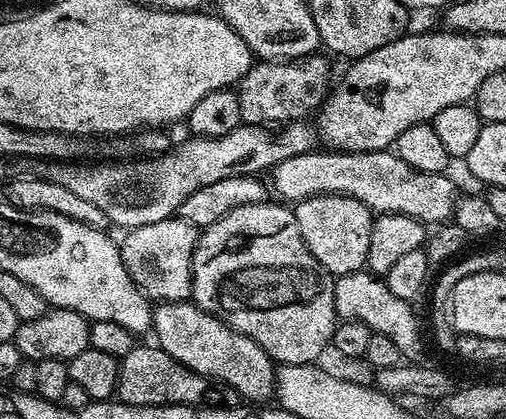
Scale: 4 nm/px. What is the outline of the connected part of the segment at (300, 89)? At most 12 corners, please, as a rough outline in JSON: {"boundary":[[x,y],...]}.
{"boundary":[[322,54],[251,63],[236,85],[242,123],[309,117]]}

